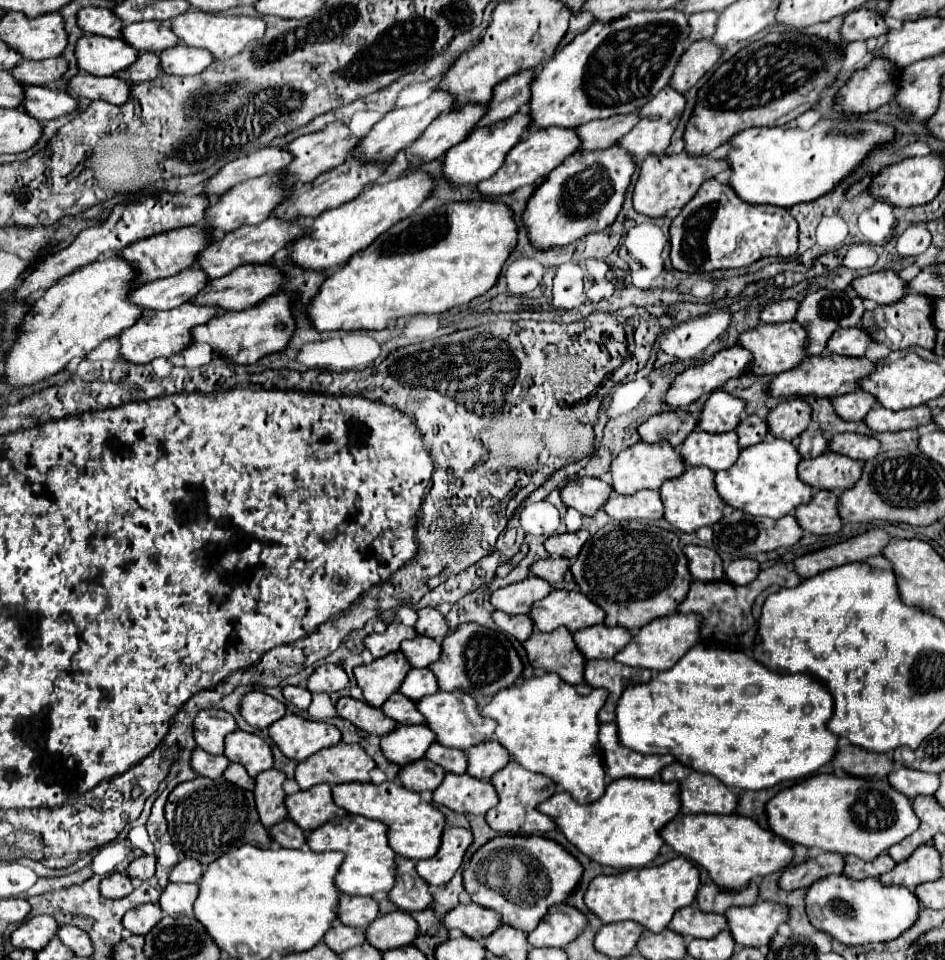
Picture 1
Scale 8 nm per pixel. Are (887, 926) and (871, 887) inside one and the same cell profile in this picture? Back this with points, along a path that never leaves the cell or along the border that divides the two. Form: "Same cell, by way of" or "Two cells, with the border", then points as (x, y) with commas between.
Same cell, by way of (888, 907)

